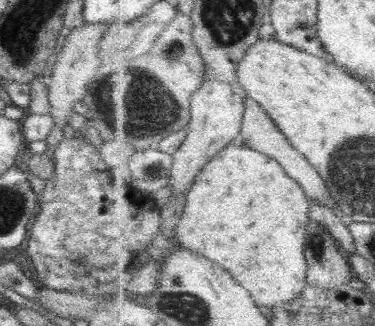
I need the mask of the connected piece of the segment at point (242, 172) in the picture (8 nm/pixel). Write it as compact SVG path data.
M236 139L228 146L225 146L221 152L216 153L211 161L206 164L202 172L197 176L197 181L193 188L186 194L185 199L187 204L184 210L184 215L178 220L175 231L177 232L175 238L180 240L186 248L218 262L222 268L226 268L230 274L234 274L234 278L238 278L238 282L242 282L242 286L246 286L250 290L250 294L254 294L254 302L258 302L258 306L266 306L266 308L277 309L277 306L282 304L292 304L294 300L301 296L303 290L307 288L309 282L307 281L307 270L309 263L305 257L305 245L308 243L308 232L310 220L310 201L301 187L301 183L296 182L283 168L281 163L270 155L264 154L262 151L254 150L245 144L244 140Z

